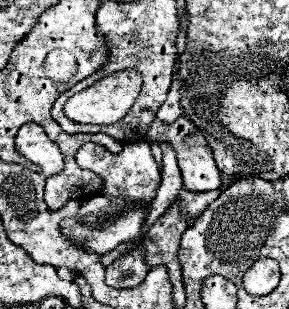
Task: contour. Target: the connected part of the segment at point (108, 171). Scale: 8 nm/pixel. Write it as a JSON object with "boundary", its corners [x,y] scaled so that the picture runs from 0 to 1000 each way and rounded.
{"boundary":[[[471,456],[471,463],[443,463],[429,469],[429,482],[415,495],[374,495],[353,469],[332,463],[291,463],[270,482],[263,521],[277,540],[325,553],[332,566],[346,566],[353,579],[353,612],[339,618],[346,631],[374,631],[374,638],[429,638],[443,657],[464,657],[471,670],[512,670],[533,638],[540,618],[554,605],[554,540],[533,521],[526,495],[519,495],[519,469],[505,456]]]}

